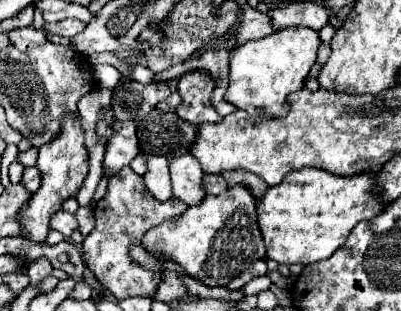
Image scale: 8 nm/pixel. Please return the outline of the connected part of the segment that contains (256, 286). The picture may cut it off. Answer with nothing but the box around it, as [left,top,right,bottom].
[242,275,272,295]

